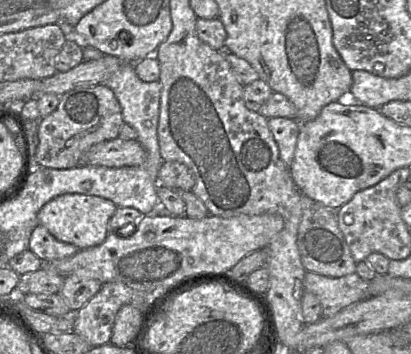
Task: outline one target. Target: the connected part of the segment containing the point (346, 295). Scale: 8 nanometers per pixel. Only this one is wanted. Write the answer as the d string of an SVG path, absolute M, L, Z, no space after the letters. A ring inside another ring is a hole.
M307 271L304 278L304 290L313 293L322 305L322 317L332 317L353 303L370 298L370 280L361 278L356 272L342 277L328 277Z

